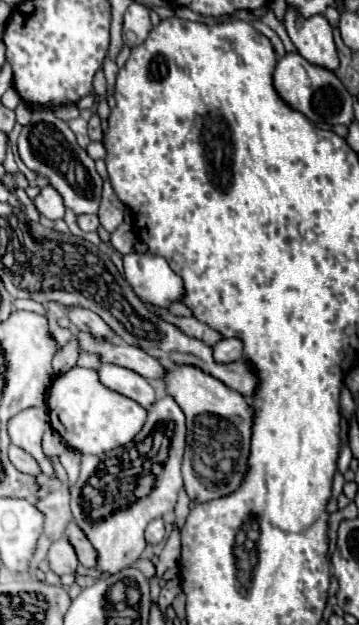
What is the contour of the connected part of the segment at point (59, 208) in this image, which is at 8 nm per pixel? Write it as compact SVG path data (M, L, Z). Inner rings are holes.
M46 185L38 193L38 197L34 199L34 205L40 211L40 215L46 215L48 219L62 219L66 211L64 201L60 199L60 193L52 185Z

